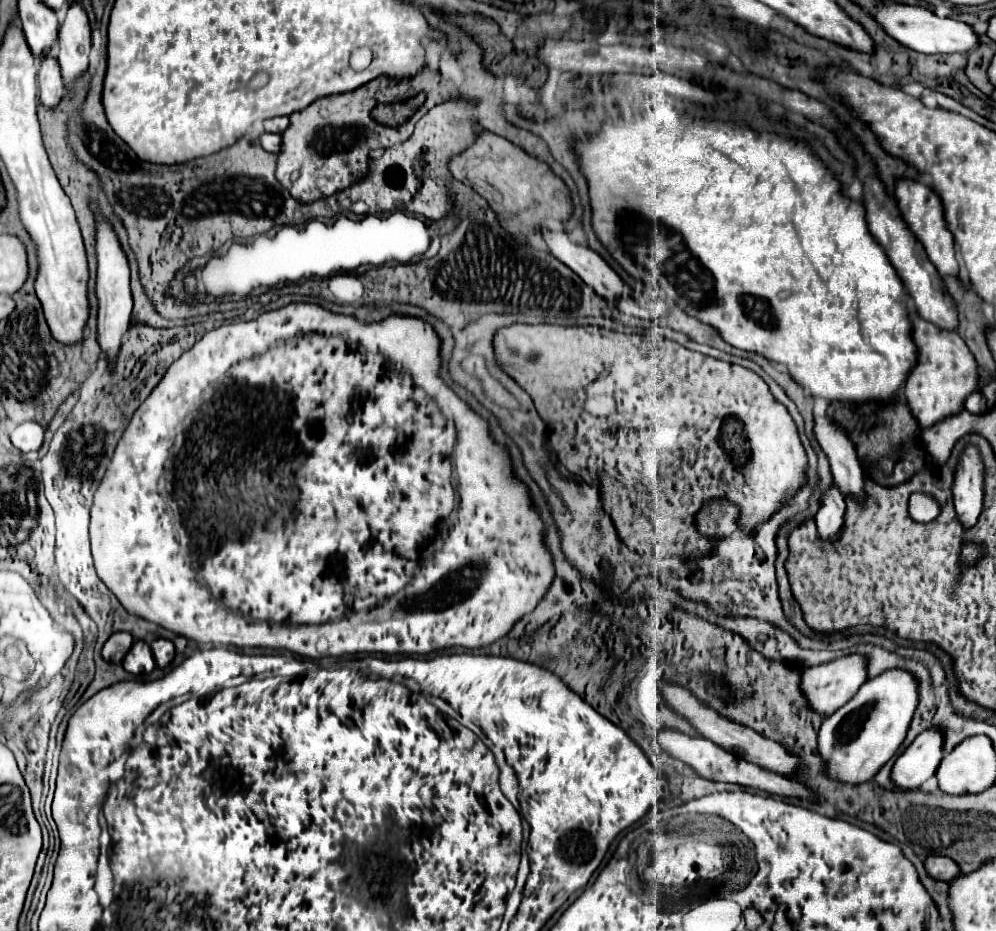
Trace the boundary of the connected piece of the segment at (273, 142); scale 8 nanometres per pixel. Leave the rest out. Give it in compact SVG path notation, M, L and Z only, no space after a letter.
M262 133L260 141L262 141L262 147L264 147L266 151L278 153L278 147L280 147L280 143L282 143L282 137L280 137L280 135L272 135L272 133Z

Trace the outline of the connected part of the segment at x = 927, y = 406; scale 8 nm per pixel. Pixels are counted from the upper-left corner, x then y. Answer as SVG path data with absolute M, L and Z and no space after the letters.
M910 303L910 317L912 317L912 337L920 349L920 357L918 357L916 367L906 379L904 397L920 429L928 429L928 427L934 427L938 421L964 411L966 393L978 391L978 381L980 381L978 363L958 333L944 331L924 321L916 313L916 307L912 303Z

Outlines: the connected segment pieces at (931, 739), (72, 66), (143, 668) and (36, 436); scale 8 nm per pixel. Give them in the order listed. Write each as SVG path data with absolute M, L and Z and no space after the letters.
M928 729L920 733L906 751L896 759L892 767L892 783L902 791L918 789L926 779L930 779L942 759L944 737L938 729Z
M72 3L66 11L66 19L60 25L58 37L58 63L62 77L78 79L88 71L90 53L90 23L80 3Z
M136 641L132 645L132 649L128 651L128 655L122 661L122 667L132 673L132 675L148 675L152 673L152 669L156 667L150 645L144 641Z
M24 421L10 431L12 445L16 449L20 449L22 453L40 449L42 439L44 439L44 427L38 425L38 423L32 423L32 421Z

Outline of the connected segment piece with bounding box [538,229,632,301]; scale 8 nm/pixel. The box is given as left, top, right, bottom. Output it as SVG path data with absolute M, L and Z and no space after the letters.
M538 231L546 241L550 253L568 265L576 275L588 283L600 297L614 301L616 297L630 297L632 291L622 283L622 279L608 267L608 263L592 249L576 245L568 239L564 231Z

